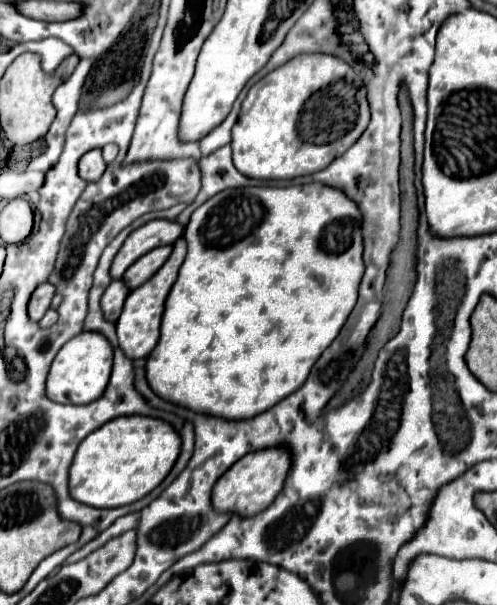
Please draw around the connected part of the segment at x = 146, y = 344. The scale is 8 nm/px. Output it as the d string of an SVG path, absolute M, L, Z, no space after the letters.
M183 238L175 240L173 244L173 252L167 258L167 262L153 274L153 278L149 278L143 286L135 288L129 292L123 312L117 320L117 338L119 338L119 348L127 354L127 358L137 360L137 358L145 358L157 344L159 340L159 324L161 324L161 314L163 314L163 304L165 298L173 286L173 282L177 280L177 272L185 260L187 254L187 244Z

